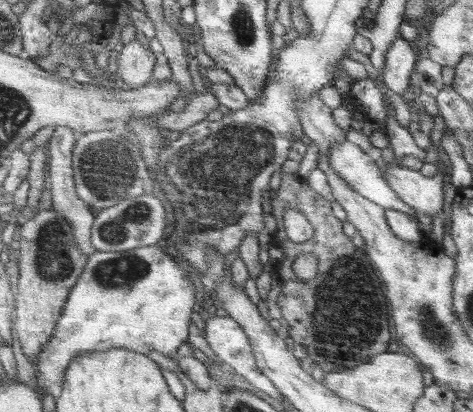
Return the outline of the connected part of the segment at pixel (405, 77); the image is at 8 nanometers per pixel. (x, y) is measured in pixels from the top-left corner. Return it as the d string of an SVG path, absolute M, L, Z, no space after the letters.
M399 33L384 60L383 79L388 91L403 94L412 78L418 59L418 53L414 52L410 43Z

